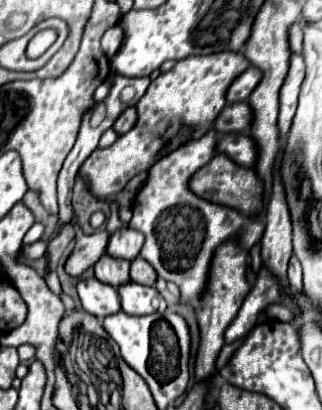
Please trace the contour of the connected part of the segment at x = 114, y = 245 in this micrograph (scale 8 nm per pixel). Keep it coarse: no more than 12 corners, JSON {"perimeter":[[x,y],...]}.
{"perimeter":[[125,228],[111,234],[107,254],[133,260],[143,242],[141,232]]}

